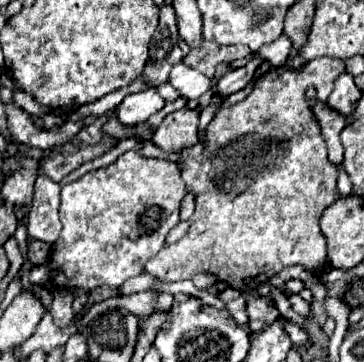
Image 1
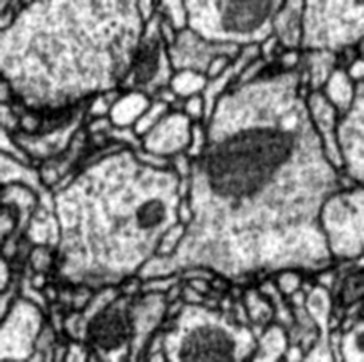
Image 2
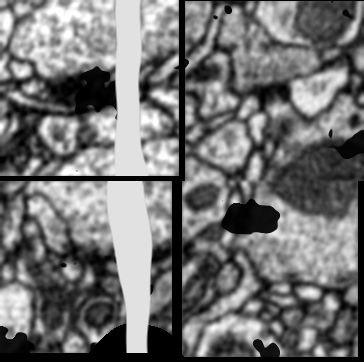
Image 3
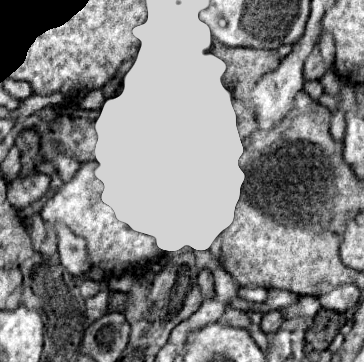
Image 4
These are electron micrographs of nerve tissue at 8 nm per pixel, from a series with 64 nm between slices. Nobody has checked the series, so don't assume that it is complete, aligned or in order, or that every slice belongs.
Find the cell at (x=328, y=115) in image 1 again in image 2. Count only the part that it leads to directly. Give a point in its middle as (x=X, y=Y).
(x=324, y=114)

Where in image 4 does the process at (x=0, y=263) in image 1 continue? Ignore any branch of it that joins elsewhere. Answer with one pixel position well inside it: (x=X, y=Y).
(x=1, y=290)

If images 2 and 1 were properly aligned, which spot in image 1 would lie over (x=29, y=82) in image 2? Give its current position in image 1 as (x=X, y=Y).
(x=39, y=77)

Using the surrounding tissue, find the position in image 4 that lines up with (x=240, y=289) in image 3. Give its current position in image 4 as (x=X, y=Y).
(x=218, y=298)

